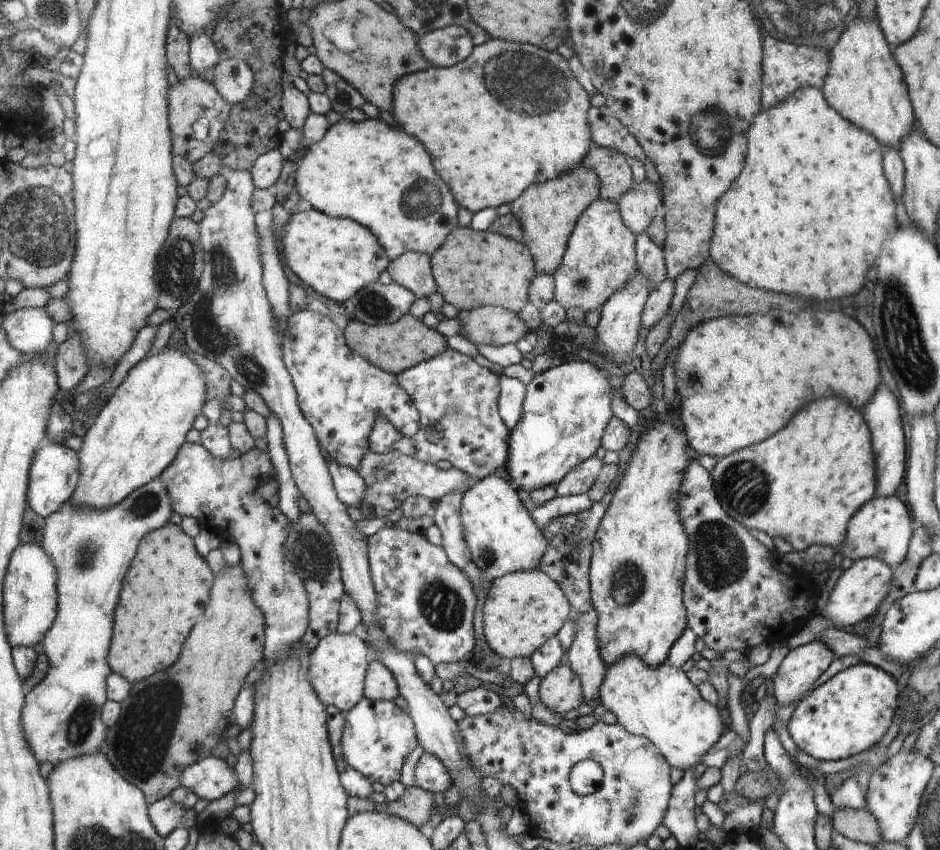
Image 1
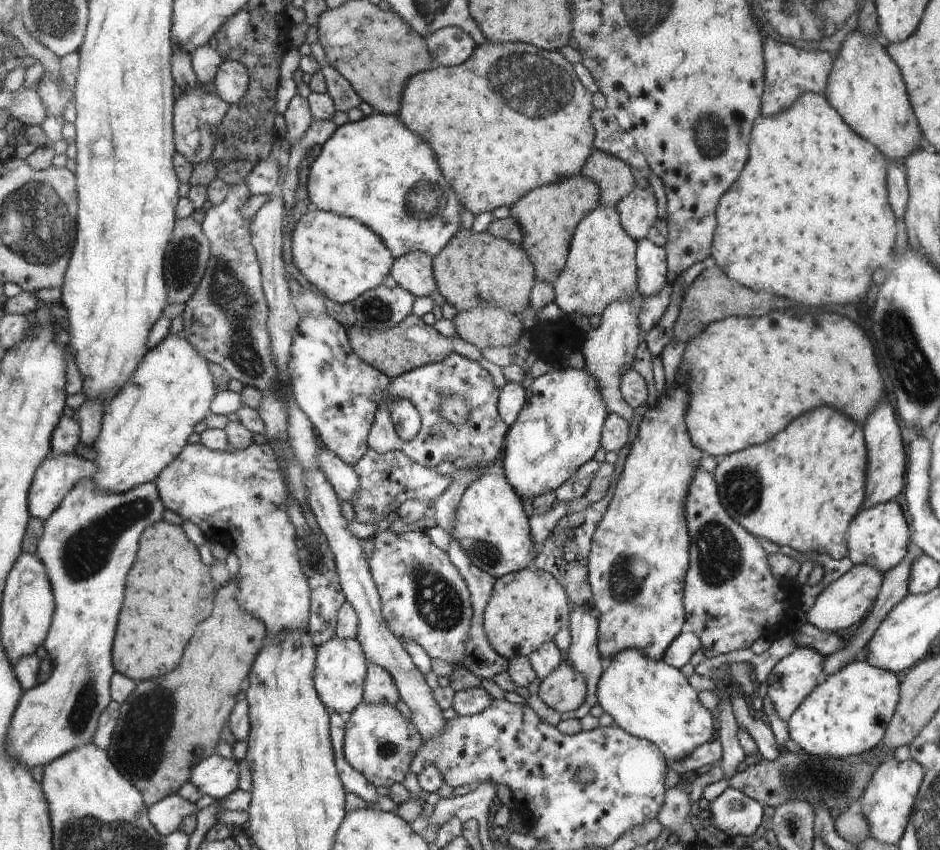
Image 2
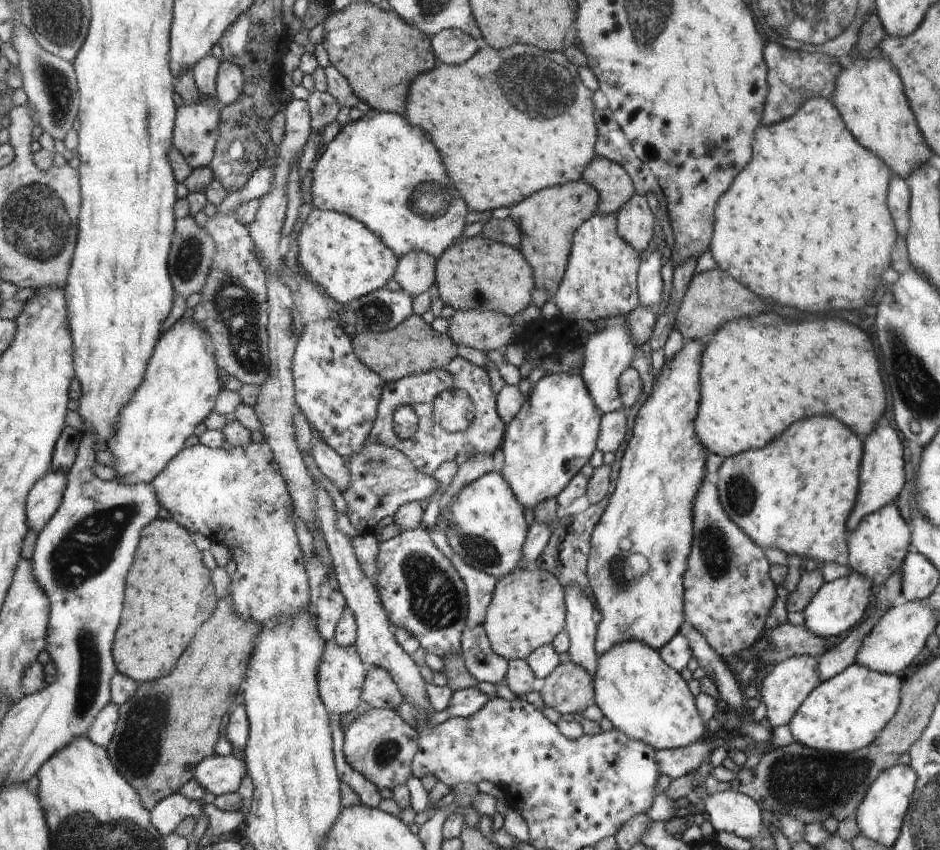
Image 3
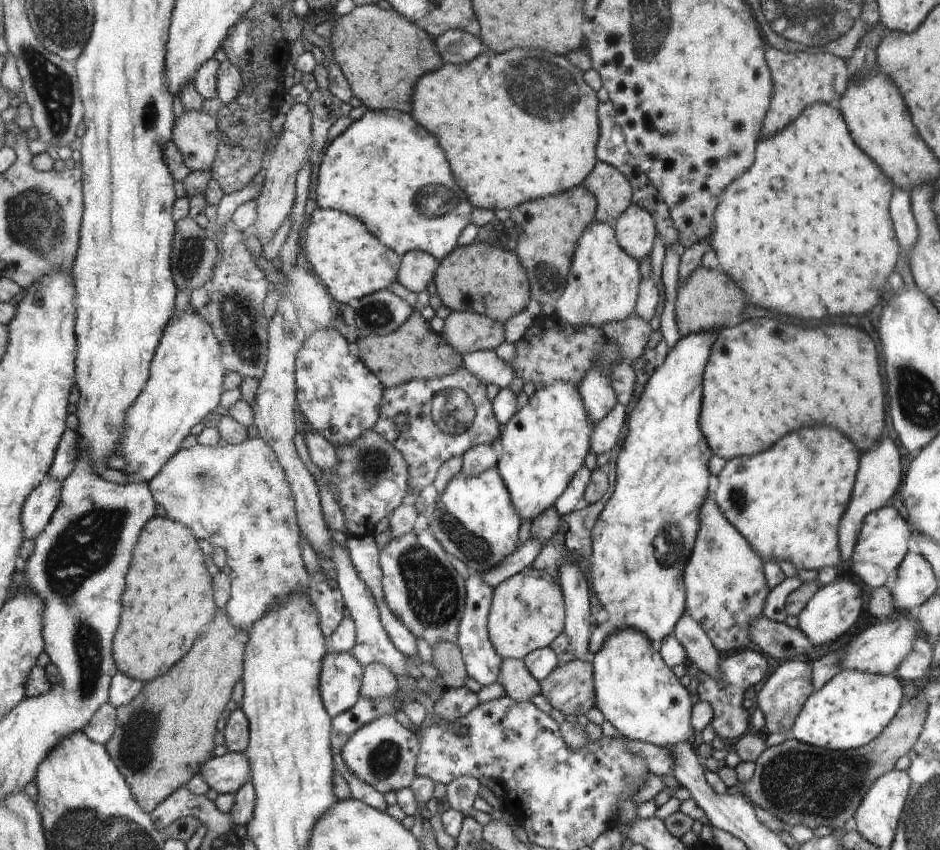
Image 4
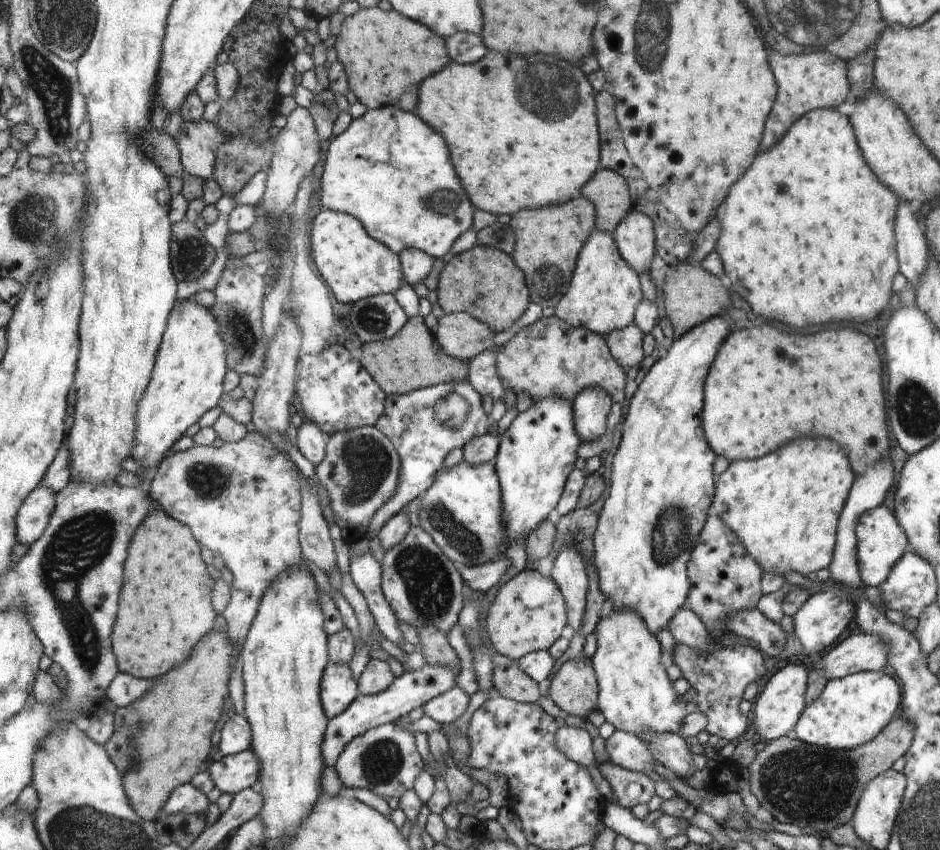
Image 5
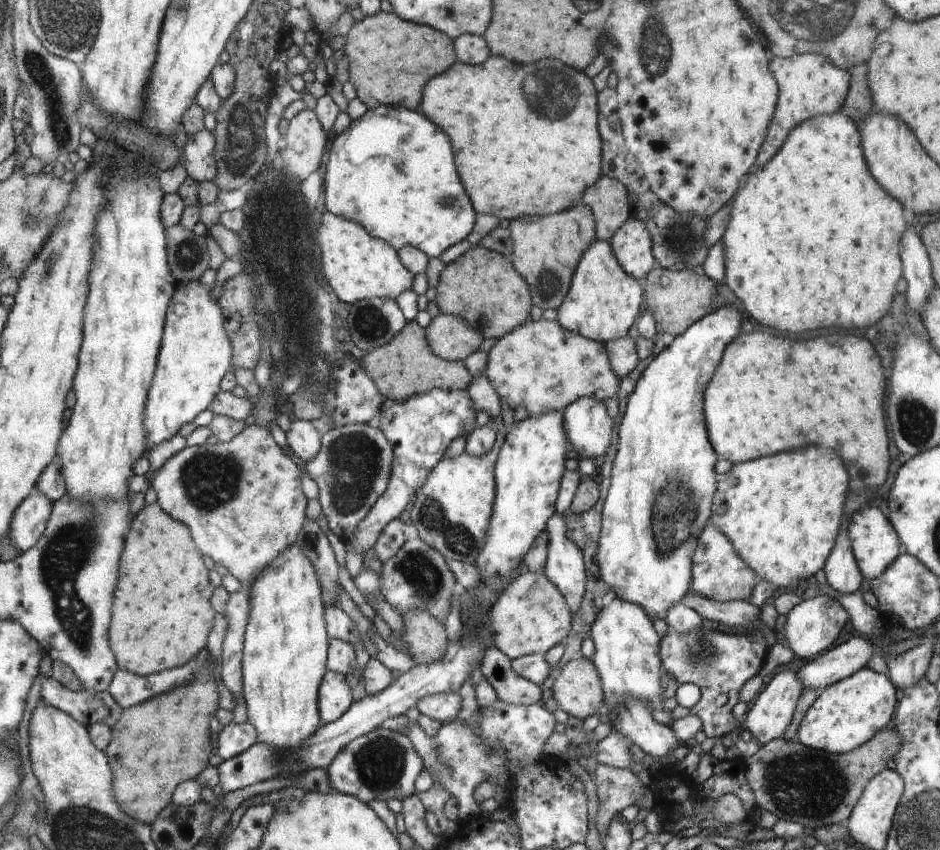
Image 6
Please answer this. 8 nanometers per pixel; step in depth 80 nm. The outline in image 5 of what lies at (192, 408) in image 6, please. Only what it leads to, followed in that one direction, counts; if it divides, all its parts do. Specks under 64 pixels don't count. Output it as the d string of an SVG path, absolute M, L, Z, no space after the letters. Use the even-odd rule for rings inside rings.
M195 296L177 299L165 329L153 381L141 402L137 444L133 457L144 465L143 472L160 466L172 444L198 422L222 398L228 350L212 308L196 302Z

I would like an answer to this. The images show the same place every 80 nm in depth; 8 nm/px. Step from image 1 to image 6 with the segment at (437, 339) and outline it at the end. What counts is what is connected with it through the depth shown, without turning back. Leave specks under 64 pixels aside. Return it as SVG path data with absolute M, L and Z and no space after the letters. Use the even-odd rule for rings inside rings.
M416 320L408 321L402 330L385 345L364 354L360 365L366 370L380 394L393 401L405 401L432 389L464 391L473 381L463 361L449 361L432 352L422 328Z

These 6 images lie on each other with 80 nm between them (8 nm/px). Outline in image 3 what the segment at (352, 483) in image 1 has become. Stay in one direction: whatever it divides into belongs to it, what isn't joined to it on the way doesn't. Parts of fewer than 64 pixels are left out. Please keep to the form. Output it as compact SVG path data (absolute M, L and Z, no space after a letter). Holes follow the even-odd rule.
M314 436L311 446L311 455L320 468L322 474L332 480L343 494L343 490L348 488L351 483L351 474L345 467L344 458L342 458L333 448L330 448L326 442Z

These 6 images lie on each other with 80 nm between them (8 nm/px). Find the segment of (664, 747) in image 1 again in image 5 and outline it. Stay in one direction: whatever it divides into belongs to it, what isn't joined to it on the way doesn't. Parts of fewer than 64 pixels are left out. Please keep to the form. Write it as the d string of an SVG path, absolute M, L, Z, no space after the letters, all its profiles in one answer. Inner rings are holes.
M622 609L622 610L612 610L608 616L603 617L599 620L599 623L596 625L595 631L593 632L597 636L597 649L596 652L590 657L593 663L594 670L597 673L597 682L601 690L599 691L599 707L601 708L599 712L604 714L604 718L607 722L610 722L614 726L615 730L621 730L627 733L645 733L652 729L653 731L659 733L671 732L678 733L681 730L682 721L686 714L684 714L684 708L678 706L678 701L682 701L682 698L676 698L676 692L672 690L672 682L668 680L666 676L666 670L662 666L662 655L663 652L660 652L661 643L656 639L656 635L650 631L650 628L647 626L645 620L632 609Z

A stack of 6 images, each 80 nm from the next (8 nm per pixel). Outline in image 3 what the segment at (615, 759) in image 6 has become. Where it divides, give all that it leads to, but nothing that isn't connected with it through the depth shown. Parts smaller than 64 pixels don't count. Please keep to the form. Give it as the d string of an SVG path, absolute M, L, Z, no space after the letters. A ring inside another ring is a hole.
M708 739L694 741L688 747L656 751L658 770L671 779L694 772L713 750L707 746Z

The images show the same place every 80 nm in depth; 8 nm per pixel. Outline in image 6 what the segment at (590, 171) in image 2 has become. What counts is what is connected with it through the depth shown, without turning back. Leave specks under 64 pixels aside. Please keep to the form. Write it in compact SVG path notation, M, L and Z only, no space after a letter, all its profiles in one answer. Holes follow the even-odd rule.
M604 174L585 190L582 204L589 206L596 218L596 240L609 241L632 216L626 186Z

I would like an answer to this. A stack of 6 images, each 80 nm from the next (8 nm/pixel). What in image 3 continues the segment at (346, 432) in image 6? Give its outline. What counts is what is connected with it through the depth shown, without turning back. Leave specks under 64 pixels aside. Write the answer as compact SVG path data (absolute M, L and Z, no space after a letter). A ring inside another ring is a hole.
M372 439L366 440L361 451L344 462L351 474L351 483L343 490L348 504L347 515L352 525L365 535L373 534L374 527L382 518L394 517L403 504L428 499L438 489L437 480L418 471L403 452Z

